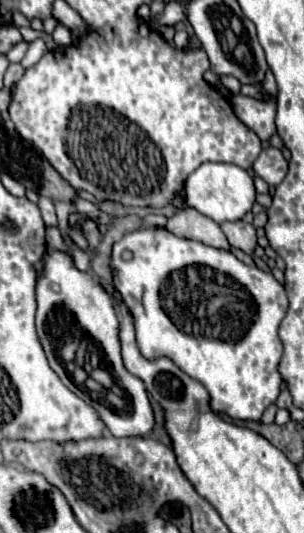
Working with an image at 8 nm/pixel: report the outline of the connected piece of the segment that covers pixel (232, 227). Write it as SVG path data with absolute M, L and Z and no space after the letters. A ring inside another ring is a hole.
M238 220L238 222L224 222L220 228L226 234L230 246L240 248L246 254L252 254L252 250L256 248L256 228L252 224Z

